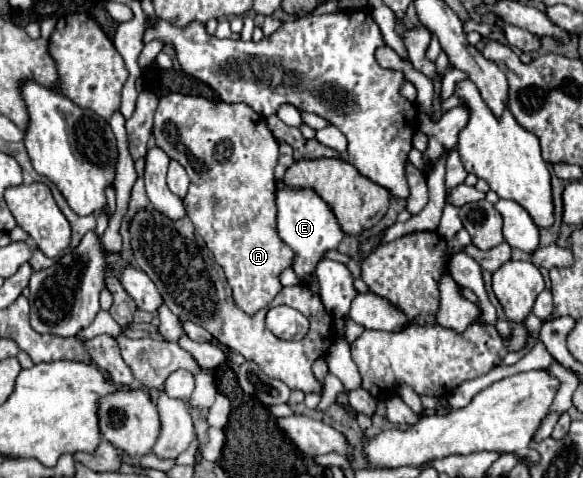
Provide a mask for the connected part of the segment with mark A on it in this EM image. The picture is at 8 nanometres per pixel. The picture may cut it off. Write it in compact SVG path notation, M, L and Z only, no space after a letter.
M170 93L160 99L156 109L154 137L156 145L162 147L170 159L178 161L190 177L190 189L184 197L186 215L194 223L206 247L212 251L216 263L224 269L234 293L234 303L248 315L268 307L268 303L282 291L280 273L290 267L290 261L294 261L294 251L278 237L276 229L274 169L278 163L278 141L274 141L266 119L242 103L224 103L196 95Z

